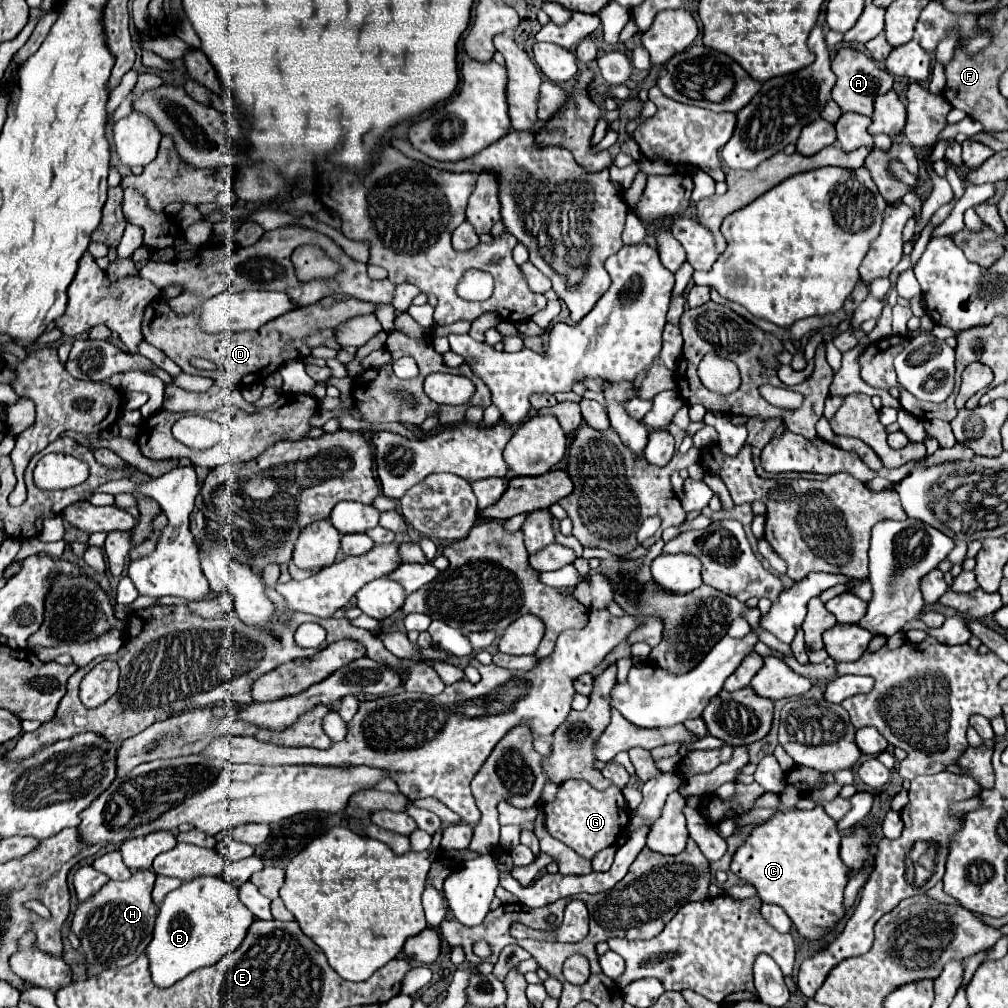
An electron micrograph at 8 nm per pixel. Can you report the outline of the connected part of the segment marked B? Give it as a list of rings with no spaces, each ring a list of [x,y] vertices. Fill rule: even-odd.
[[[198,876],[184,882],[160,904],[154,936],[146,948],[154,984],[168,988],[190,972],[212,966],[242,944],[252,920],[252,912],[238,900],[238,890],[222,876]]]

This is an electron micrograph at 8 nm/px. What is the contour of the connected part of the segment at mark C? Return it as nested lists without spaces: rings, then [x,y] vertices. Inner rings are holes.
[[[822,806],[814,810],[776,812],[766,824],[756,826],[732,858],[730,870],[752,884],[766,904],[778,904],[806,940],[822,940],[846,916],[844,888],[850,868],[840,860],[836,820]]]

